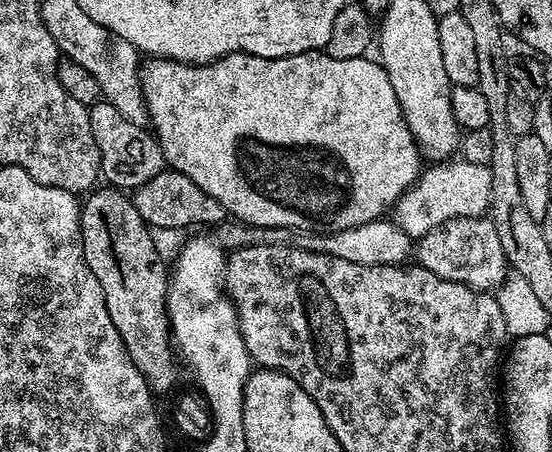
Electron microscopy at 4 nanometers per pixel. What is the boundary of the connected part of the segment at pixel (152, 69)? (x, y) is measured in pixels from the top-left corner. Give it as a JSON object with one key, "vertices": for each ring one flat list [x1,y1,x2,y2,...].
{"vertices":[[324,51,301,53,291,57,257,57,247,53,229,53,218,61,208,65,186,65,183,61,169,61,163,57,150,57,141,66,142,94,146,100,146,110,150,113,149,124,158,138,158,146,162,148,165,164,178,173,188,175,200,191,212,195,216,203,227,214,230,213,235,222,252,225,255,229,288,229,297,232,334,232,358,228,370,221,377,220,386,205,394,202,418,180,420,176,420,146,408,131,406,121,402,117,402,109,398,105,396,91,392,91,392,83,382,65,370,61,369,56,356,59,332,59]]}

